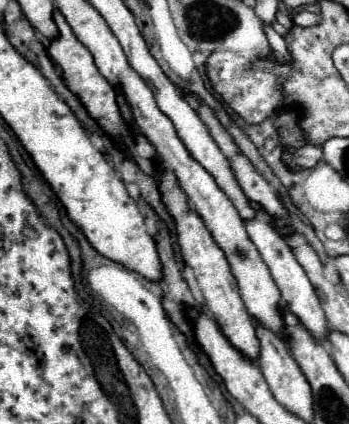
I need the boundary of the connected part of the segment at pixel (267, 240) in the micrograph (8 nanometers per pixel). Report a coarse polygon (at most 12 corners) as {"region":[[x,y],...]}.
{"region":[[247,219],[249,239],[289,311],[329,333],[311,281],[267,221]]}

